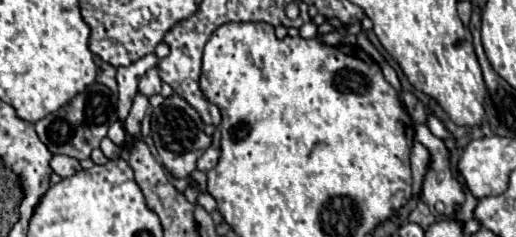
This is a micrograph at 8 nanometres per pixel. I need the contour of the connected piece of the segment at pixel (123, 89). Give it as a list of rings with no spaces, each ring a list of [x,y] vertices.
[[[148,54],[146,58],[140,58],[134,66],[128,68],[116,69],[116,81],[118,86],[118,100],[116,110],[120,120],[126,120],[126,114],[132,106],[132,100],[138,92],[138,82],[140,78],[146,74],[146,70],[158,66],[158,56],[156,54]]]

